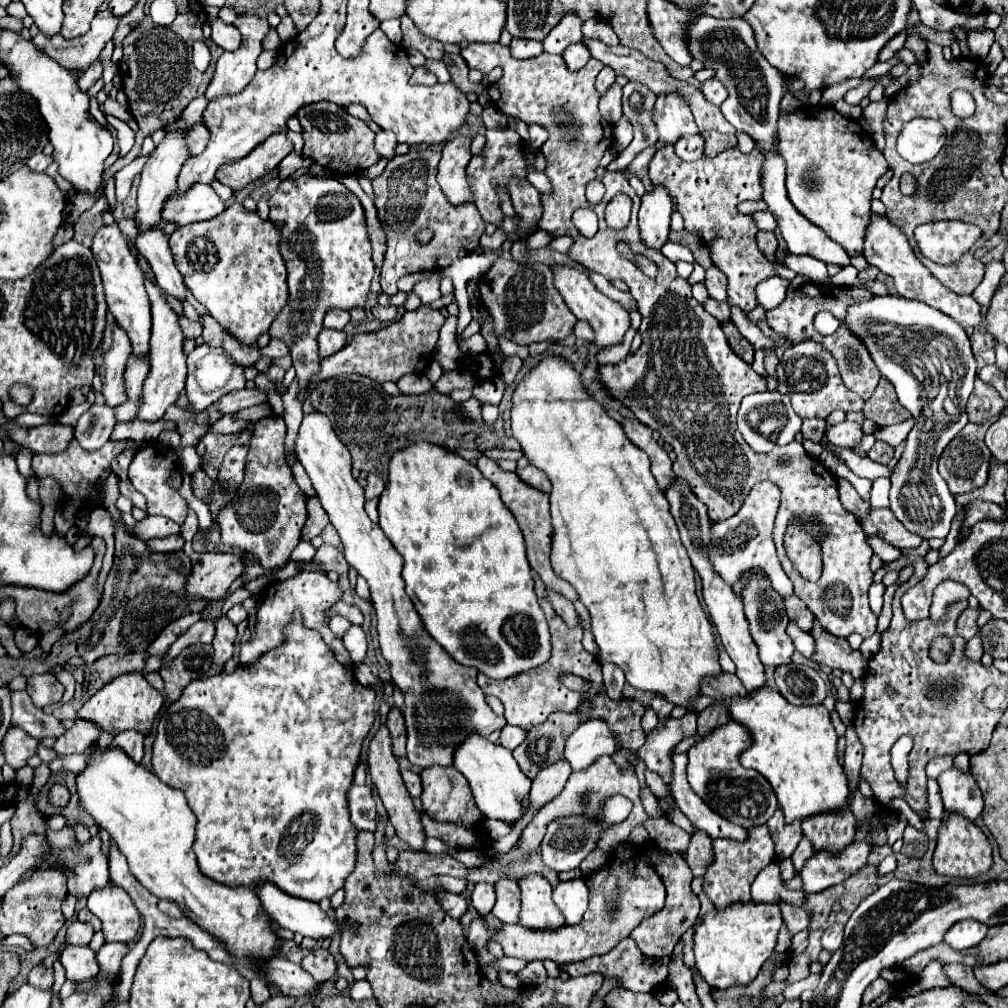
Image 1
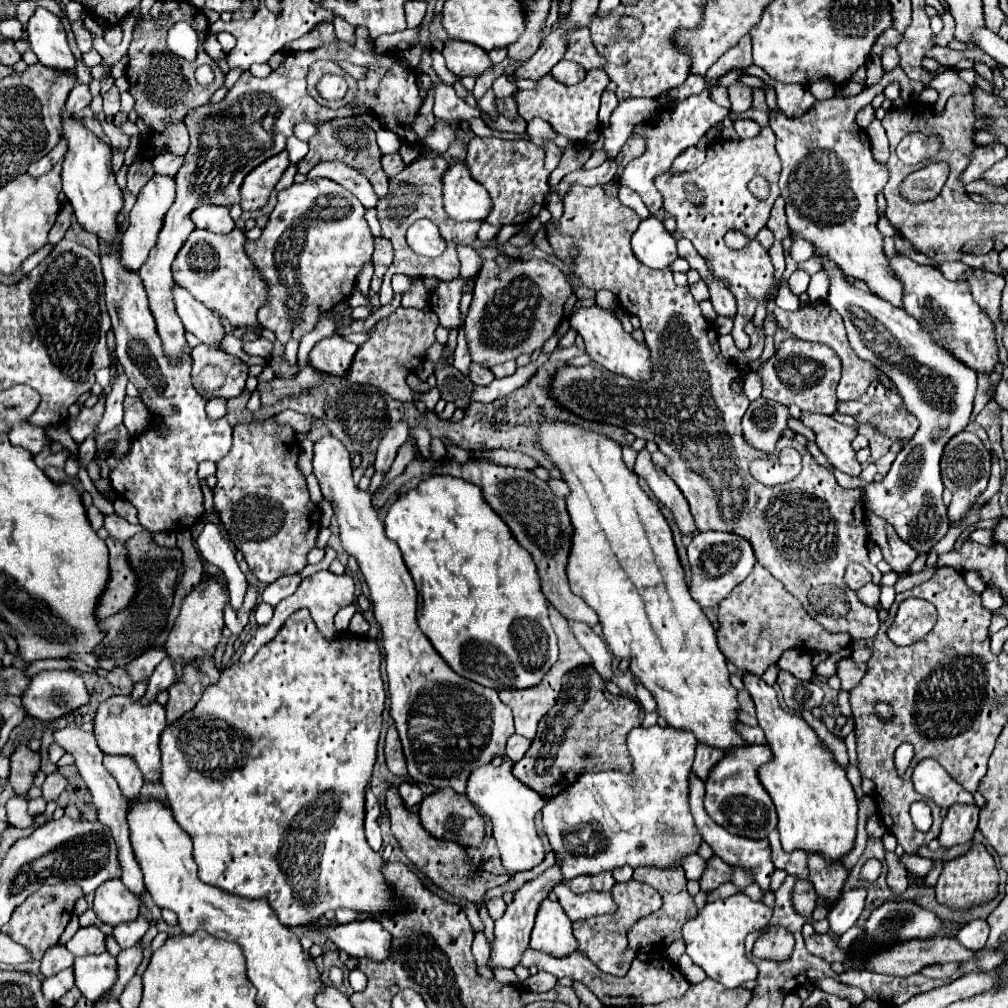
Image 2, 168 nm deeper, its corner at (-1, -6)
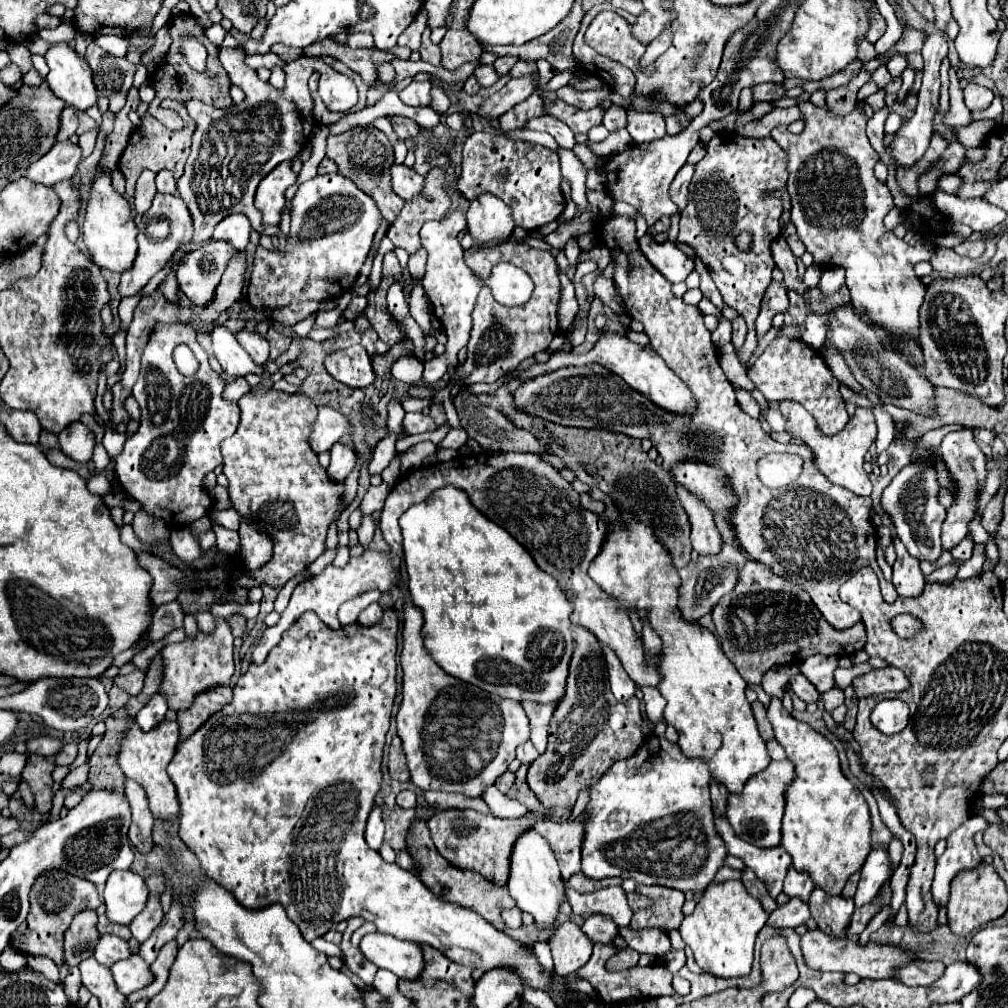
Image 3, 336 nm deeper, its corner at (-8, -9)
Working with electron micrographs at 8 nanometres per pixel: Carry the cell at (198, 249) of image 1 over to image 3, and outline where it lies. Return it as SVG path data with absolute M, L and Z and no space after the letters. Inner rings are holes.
M211 241L187 253L177 269L181 293L189 297L193 305L207 307L207 303L215 299L215 287L219 285L219 279L231 261L231 255L237 253L239 251L235 251L235 247L223 241Z

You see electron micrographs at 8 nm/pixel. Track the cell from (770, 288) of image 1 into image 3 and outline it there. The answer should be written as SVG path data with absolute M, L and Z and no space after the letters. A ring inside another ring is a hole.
M811 265L811 267L807 267L807 271L805 271L805 275L803 275L803 283L811 289L811 287L815 287L817 283L819 283L819 279L821 279L821 269L819 267L815 267L815 265Z

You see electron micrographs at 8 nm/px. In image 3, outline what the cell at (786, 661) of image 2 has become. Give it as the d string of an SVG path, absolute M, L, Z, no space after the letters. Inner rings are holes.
M813 655L805 659L805 663L799 665L801 673L821 691L833 689L833 671L837 669L839 657L825 657L825 655Z

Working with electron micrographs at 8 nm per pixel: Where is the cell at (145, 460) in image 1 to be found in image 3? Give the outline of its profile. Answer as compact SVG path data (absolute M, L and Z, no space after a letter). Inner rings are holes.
M155 323L141 355L139 379L133 387L133 397L141 407L139 429L131 439L127 439L121 455L115 459L115 477L119 485L131 499L141 503L141 509L147 511L149 517L163 519L167 525L189 525L195 519L205 517L211 509L213 501L201 481L209 471L223 463L221 441L231 437L239 427L239 407L237 403L229 403L221 397L223 387L223 381L207 361L205 349L197 343L197 333L191 325L173 327L169 323ZM181 343L187 343L199 361L199 371L193 377L181 375L173 363L173 349Z

